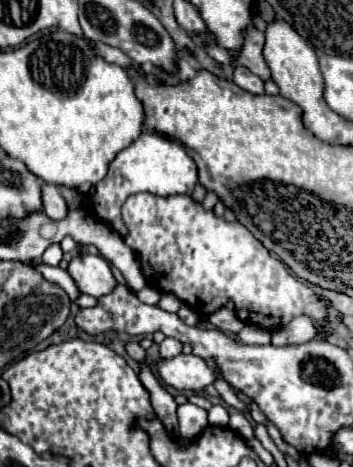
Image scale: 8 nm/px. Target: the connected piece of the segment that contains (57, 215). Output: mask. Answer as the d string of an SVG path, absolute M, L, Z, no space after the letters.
M45 183L45 215L49 219L65 219L69 213L69 207L65 203L65 199L59 193L59 187L53 183Z

